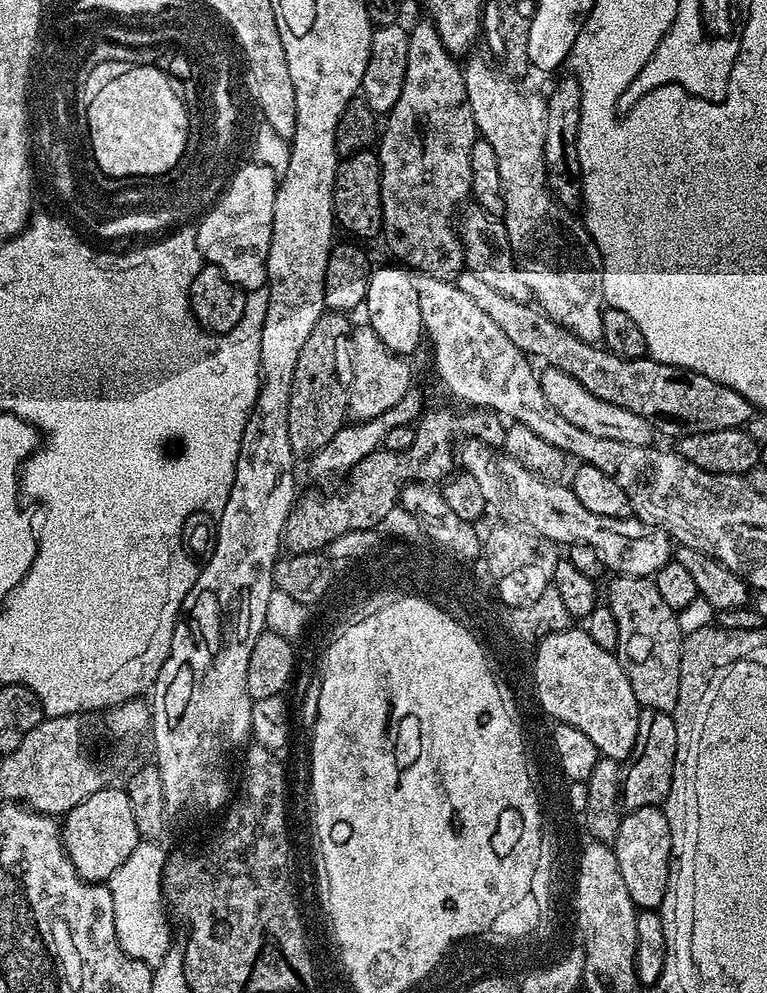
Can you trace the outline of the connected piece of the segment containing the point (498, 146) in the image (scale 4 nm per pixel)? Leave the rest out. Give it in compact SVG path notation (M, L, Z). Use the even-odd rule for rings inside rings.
M472 60L469 64L463 65L464 81L466 82L466 90L470 98L470 110L474 114L474 122L476 123L477 133L485 140L490 142L490 146L494 146L494 154L498 157L498 174L502 174L502 190L504 191L504 215L502 217L508 237L510 238L510 246L512 253L516 259L516 264L520 268L520 273L524 276L525 282L528 284L528 290L531 299L535 301L541 312L545 312L554 322L561 324L566 330L570 330L574 334L578 334L578 338L589 342L603 341L602 334L602 318L606 301L604 291L602 290L602 262L600 261L600 251L596 245L594 237L592 237L588 229L584 227L579 219L576 220L571 211L559 203L552 191L548 188L548 171L544 165L544 143L546 142L546 106L547 99L543 95L539 96L536 92L527 92L524 88L519 88L512 80L507 80L504 76L499 76L490 65L484 60Z

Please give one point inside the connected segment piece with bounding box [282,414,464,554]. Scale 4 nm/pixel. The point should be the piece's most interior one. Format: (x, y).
(374, 486)

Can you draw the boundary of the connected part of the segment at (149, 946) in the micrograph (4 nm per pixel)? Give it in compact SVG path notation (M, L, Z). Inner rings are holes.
M156 842L140 843L134 854L130 854L130 858L126 858L106 882L114 898L114 926L122 950L130 954L130 958L153 966L159 964L174 944L172 932L168 929L170 916L164 903L166 852L160 846Z

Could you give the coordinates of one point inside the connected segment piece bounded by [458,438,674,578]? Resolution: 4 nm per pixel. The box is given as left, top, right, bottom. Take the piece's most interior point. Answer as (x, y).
(631, 548)

